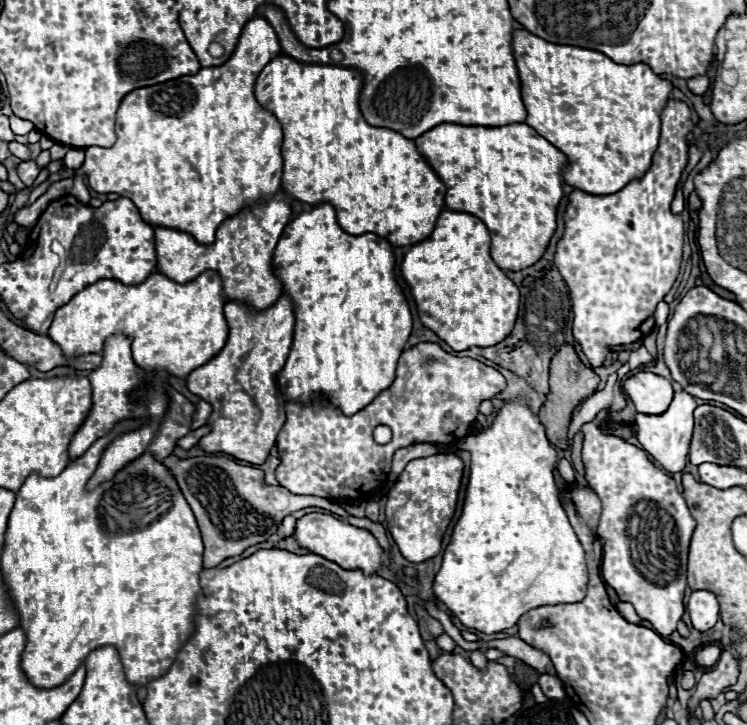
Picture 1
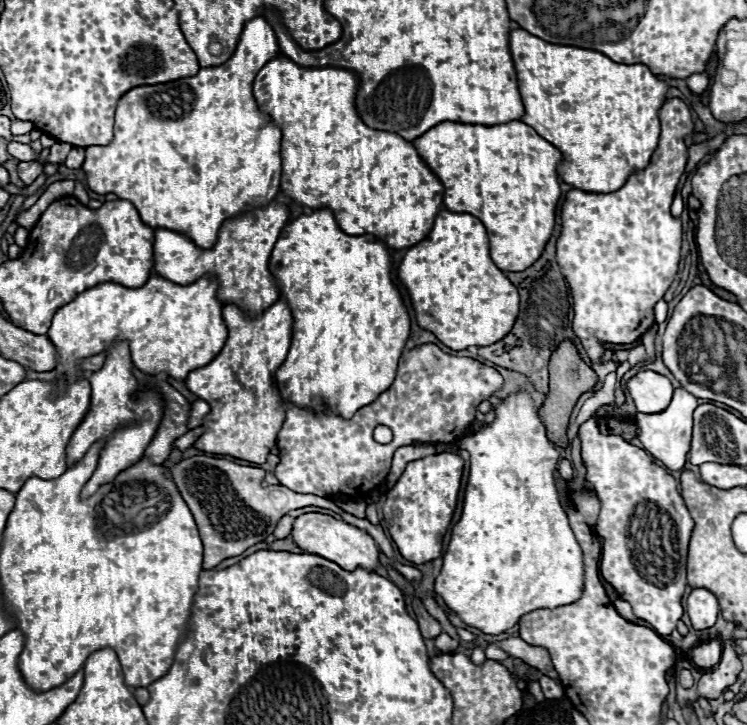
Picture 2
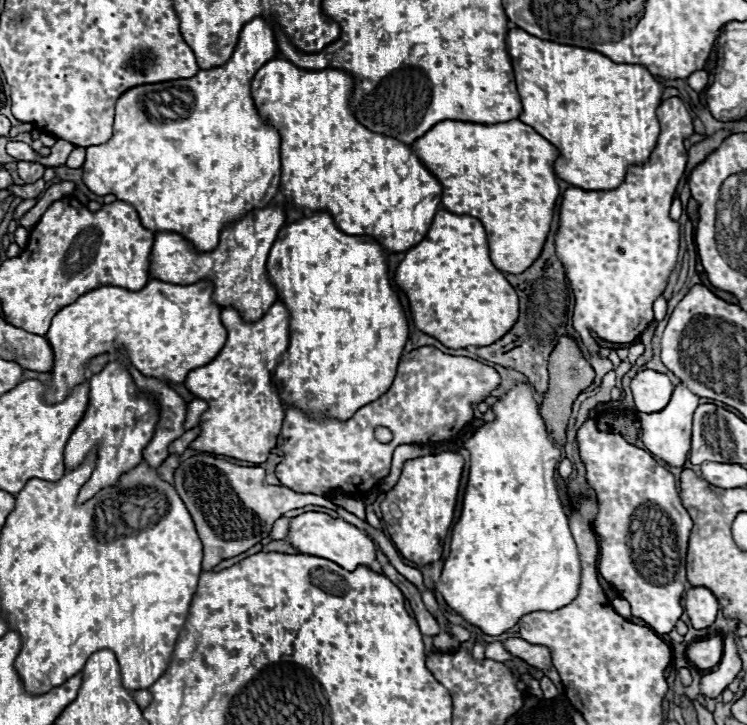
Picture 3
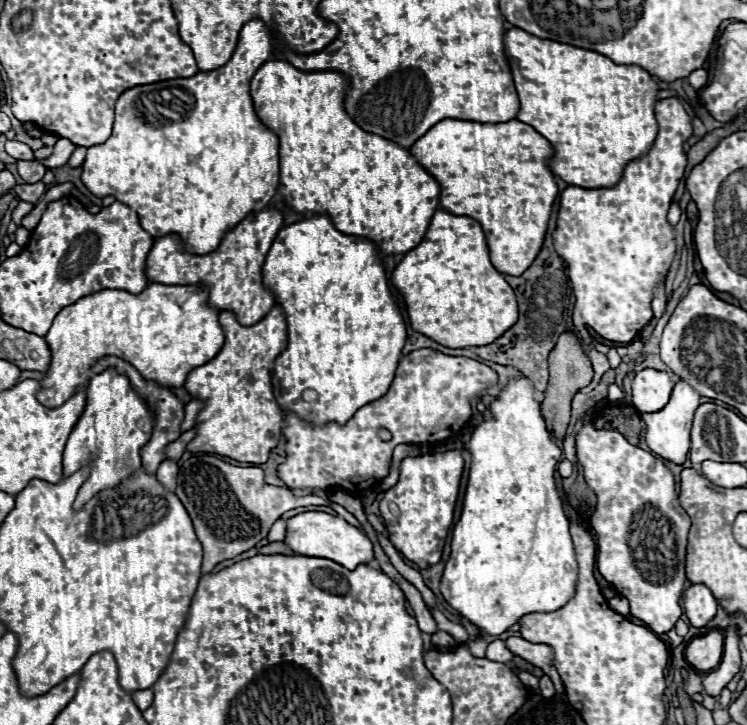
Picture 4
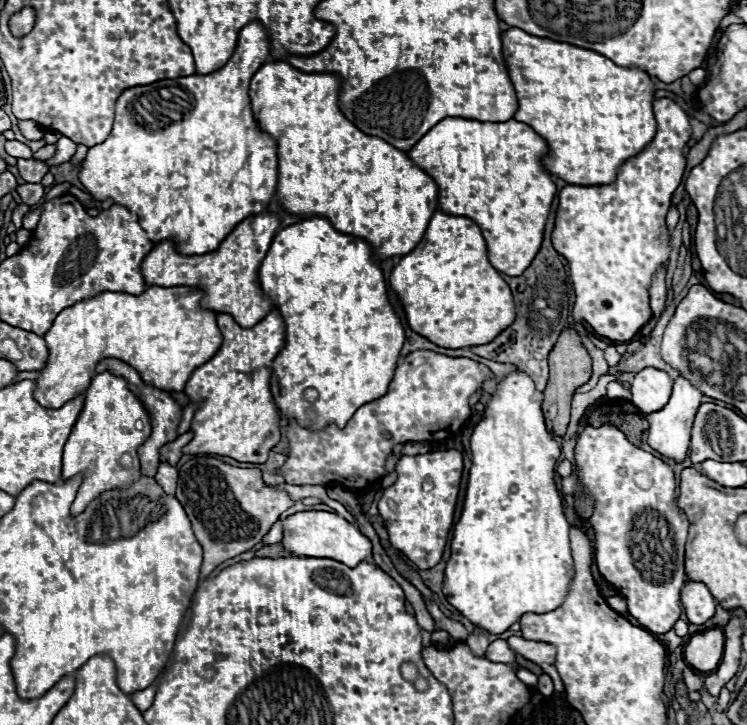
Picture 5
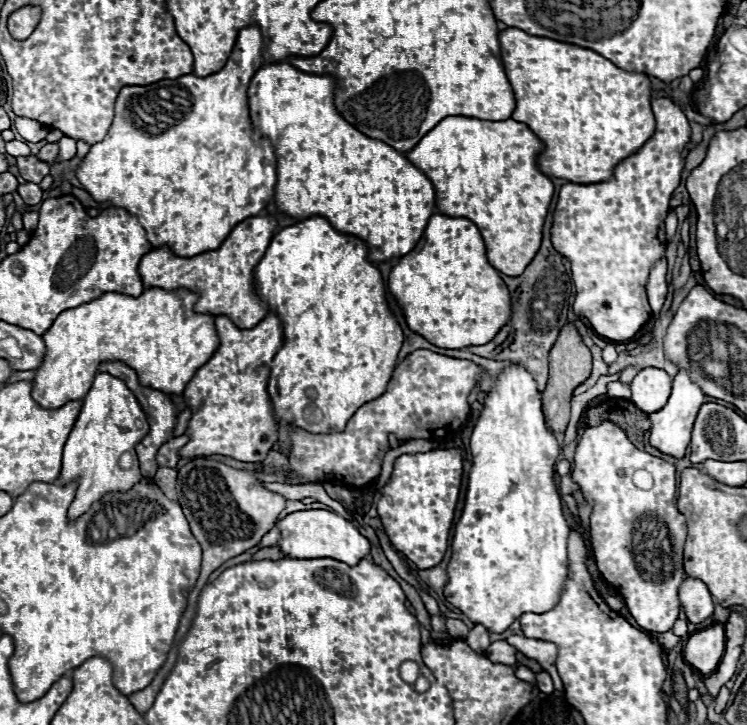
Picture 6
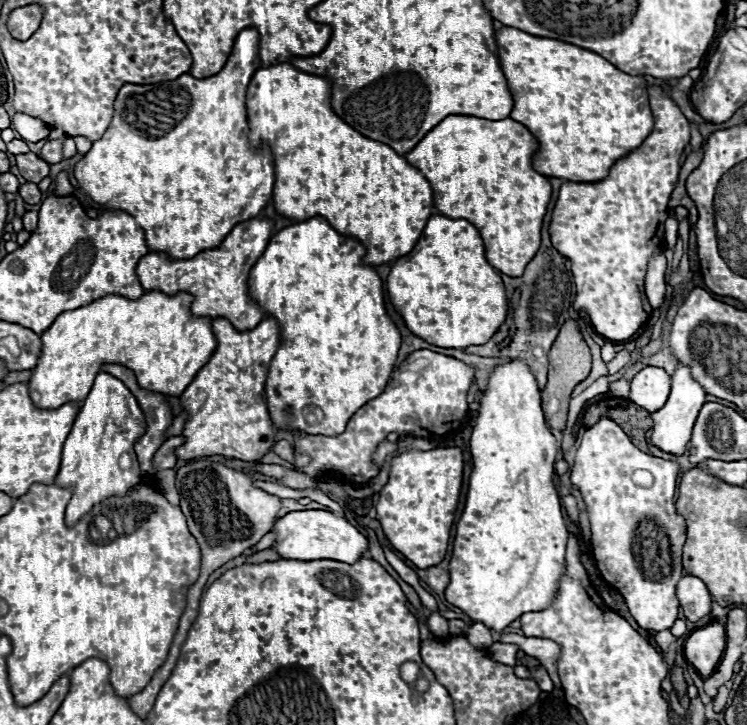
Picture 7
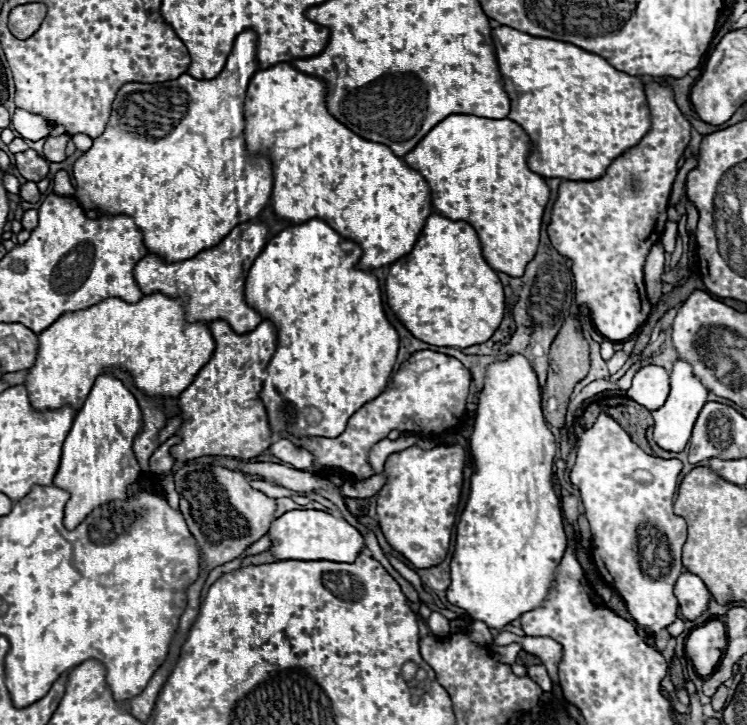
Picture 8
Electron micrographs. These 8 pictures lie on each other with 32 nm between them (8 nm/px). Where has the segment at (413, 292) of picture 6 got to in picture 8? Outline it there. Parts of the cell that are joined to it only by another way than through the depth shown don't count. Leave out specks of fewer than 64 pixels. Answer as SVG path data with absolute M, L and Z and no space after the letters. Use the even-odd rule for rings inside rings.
M430 214L414 250L390 266L386 276L386 298L390 310L406 326L414 338L448 348L468 348L486 342L502 322L504 290L496 272L482 258L482 248L476 230L466 222L452 222L440 214Z

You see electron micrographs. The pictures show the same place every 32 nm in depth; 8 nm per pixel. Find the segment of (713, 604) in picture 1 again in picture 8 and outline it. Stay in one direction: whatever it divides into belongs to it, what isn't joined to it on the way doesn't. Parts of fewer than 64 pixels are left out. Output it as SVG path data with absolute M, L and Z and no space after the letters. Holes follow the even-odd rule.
M692 572L680 574L680 578L674 584L674 594L678 598L682 616L686 620L698 618L708 608L710 592L704 586L704 582L696 574L692 574Z

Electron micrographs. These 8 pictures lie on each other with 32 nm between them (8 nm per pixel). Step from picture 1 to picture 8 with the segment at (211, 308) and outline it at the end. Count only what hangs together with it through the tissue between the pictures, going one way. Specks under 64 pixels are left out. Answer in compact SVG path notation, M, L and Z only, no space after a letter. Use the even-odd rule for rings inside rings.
M158 292L142 296L136 304L110 298L86 310L64 314L38 334L36 362L28 368L24 386L36 412L58 410L64 404L80 410L94 380L118 368L130 374L134 386L146 396L168 398L178 396L194 380L212 352L214 338L208 332L208 324L188 324L180 298L168 298Z

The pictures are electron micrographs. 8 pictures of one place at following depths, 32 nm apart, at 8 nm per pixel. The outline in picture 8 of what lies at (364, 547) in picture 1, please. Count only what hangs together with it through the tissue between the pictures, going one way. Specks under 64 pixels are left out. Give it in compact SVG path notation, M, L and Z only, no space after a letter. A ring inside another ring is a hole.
M290 510L272 520L268 538L272 540L270 552L274 560L330 560L354 562L358 552L364 550L362 534L344 518L336 518L322 510Z

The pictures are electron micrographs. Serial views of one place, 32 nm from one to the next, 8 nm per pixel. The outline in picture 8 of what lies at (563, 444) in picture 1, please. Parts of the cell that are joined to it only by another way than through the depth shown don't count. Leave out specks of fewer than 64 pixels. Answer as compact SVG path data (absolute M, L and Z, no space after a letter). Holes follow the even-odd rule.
M568 316L550 346L550 370L548 370L548 380L542 388L542 410L544 410L546 420L552 426L556 428L564 426L564 416L566 416L570 394L574 386L588 374L588 368L590 368L590 356L588 356L588 342L582 334L582 326L578 318Z

